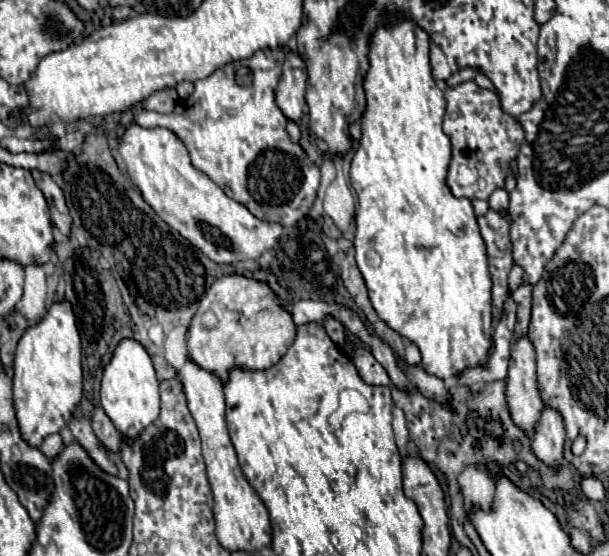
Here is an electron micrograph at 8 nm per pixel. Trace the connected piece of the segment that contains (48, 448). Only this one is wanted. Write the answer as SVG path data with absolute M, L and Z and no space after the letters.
M54 433L54 435L48 435L48 437L42 441L40 451L42 451L48 459L54 459L54 457L60 453L60 447L64 447L62 437L60 437L60 433Z

